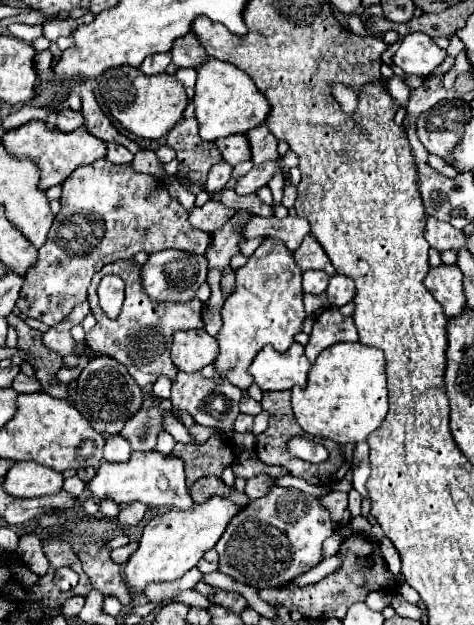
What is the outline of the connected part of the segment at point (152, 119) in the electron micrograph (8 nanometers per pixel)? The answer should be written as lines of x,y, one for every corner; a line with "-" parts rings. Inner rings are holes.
112,68
102,74
98,80
100,94
108,112
134,136
158,140
170,132
170,128
182,118
184,108
188,106
186,88
170,74
146,76
138,68

